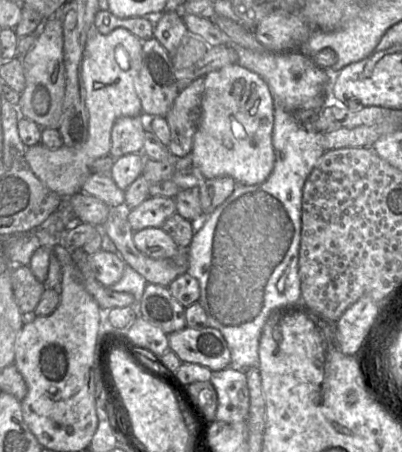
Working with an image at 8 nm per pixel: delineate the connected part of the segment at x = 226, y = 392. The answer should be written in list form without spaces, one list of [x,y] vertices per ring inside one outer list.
[[[229,366],[214,371],[210,383],[217,393],[215,420],[225,423],[246,422],[250,399],[245,370]]]

